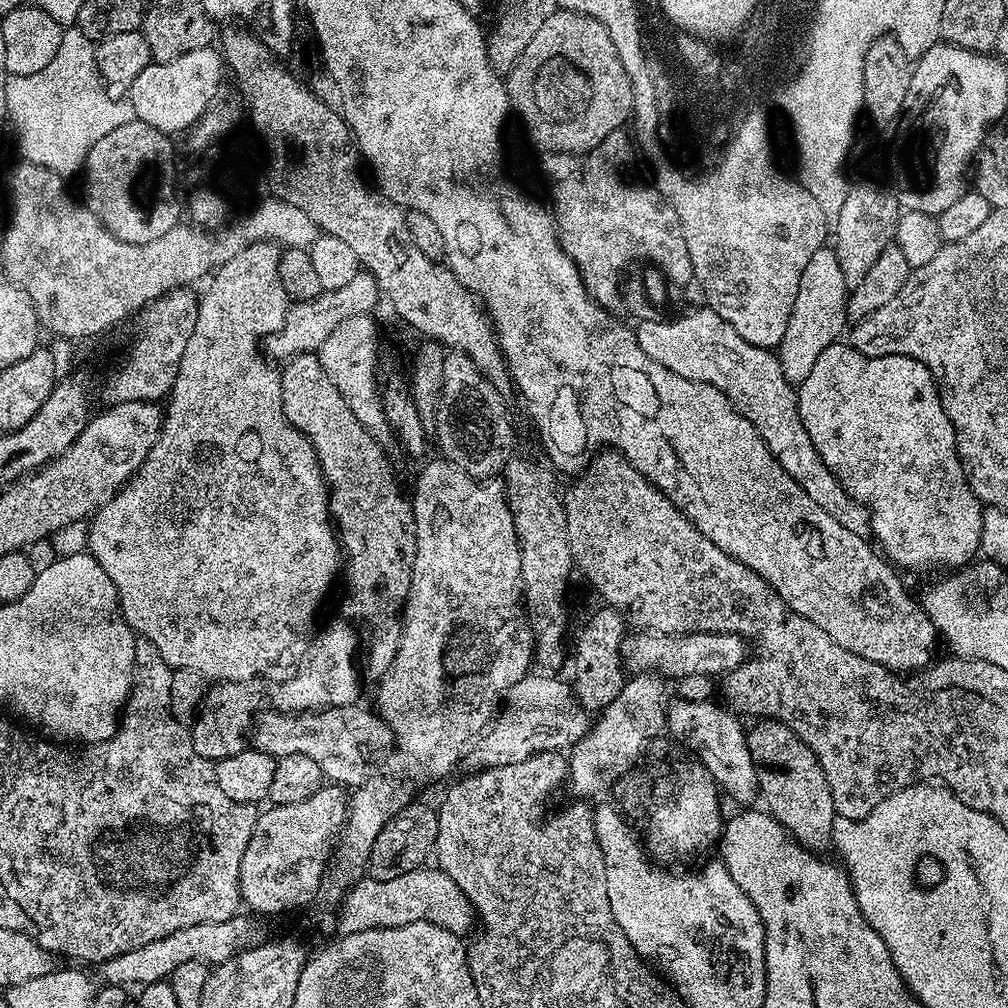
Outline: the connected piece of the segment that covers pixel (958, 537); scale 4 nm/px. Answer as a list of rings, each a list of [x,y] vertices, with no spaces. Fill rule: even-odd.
[[[837,342],[826,350],[822,350],[822,354],[818,354],[818,362],[814,362],[810,374],[798,385],[796,401],[802,418],[802,426],[806,426],[806,434],[810,434],[810,442],[814,442],[814,450],[818,450],[822,462],[826,462],[826,466],[834,474],[834,478],[838,478],[838,482],[842,482],[846,494],[850,494],[850,498],[854,498],[868,509],[871,535],[873,537],[876,535],[875,543],[877,545],[880,543],[884,547],[883,555],[897,569],[952,568],[948,570],[960,570],[971,561],[968,559],[972,555],[980,552],[984,508],[980,499],[974,494],[974,490],[970,490],[968,480],[964,477],[964,467],[956,449],[956,431],[942,406],[934,378],[920,362],[909,356],[870,358],[858,350],[854,350],[851,343]]]

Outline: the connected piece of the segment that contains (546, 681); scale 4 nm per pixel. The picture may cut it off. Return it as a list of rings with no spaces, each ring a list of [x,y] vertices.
[[[529,674],[523,676],[519,682],[510,690],[512,705],[505,707],[497,715],[494,723],[465,751],[462,757],[463,767],[468,767],[469,773],[475,774],[486,768],[497,768],[498,766],[510,766],[514,762],[522,762],[539,752],[558,752],[570,750],[590,731],[590,712],[580,704],[576,693],[566,683],[553,678],[548,674]]]

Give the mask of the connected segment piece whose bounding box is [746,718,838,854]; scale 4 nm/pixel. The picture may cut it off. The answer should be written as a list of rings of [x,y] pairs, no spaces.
[[[764,718],[753,724],[756,725],[752,729],[749,727],[746,733],[750,758],[753,760],[753,766],[756,767],[759,795],[762,800],[764,796],[763,807],[769,816],[774,817],[792,835],[797,844],[801,844],[809,852],[823,853],[823,848],[832,844],[832,827],[838,817],[834,798],[830,794],[830,782],[826,782],[826,774],[814,750],[810,750],[810,746],[806,746],[806,742],[802,742],[798,734],[794,734],[794,730],[779,724],[777,720]]]

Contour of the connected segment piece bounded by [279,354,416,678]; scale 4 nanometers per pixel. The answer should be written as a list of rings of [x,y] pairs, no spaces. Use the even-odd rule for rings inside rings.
[[[305,354],[302,356],[294,356],[291,360],[283,365],[282,371],[279,373],[280,393],[282,394],[282,406],[284,407],[284,417],[295,426],[301,434],[303,434],[314,448],[314,454],[320,463],[320,473],[324,476],[324,481],[328,483],[328,510],[332,518],[335,531],[338,533],[338,544],[342,549],[342,556],[348,559],[348,565],[343,565],[342,580],[344,576],[344,612],[353,621],[365,620],[368,624],[380,628],[376,632],[376,637],[368,644],[368,672],[373,678],[379,678],[387,672],[388,667],[394,662],[396,657],[396,648],[400,644],[400,628],[388,628],[392,623],[397,623],[398,617],[401,615],[404,607],[404,601],[408,599],[408,587],[410,586],[410,578],[412,577],[412,567],[414,566],[414,554],[416,553],[416,523],[412,517],[412,506],[409,497],[400,489],[400,484],[396,481],[396,472],[392,469],[388,462],[387,456],[384,454],[385,449],[371,434],[362,426],[362,422],[358,422],[358,418],[354,418],[354,410],[350,410],[350,406],[346,406],[346,402],[334,385],[326,378],[322,366],[320,365],[320,357],[316,354]]]

